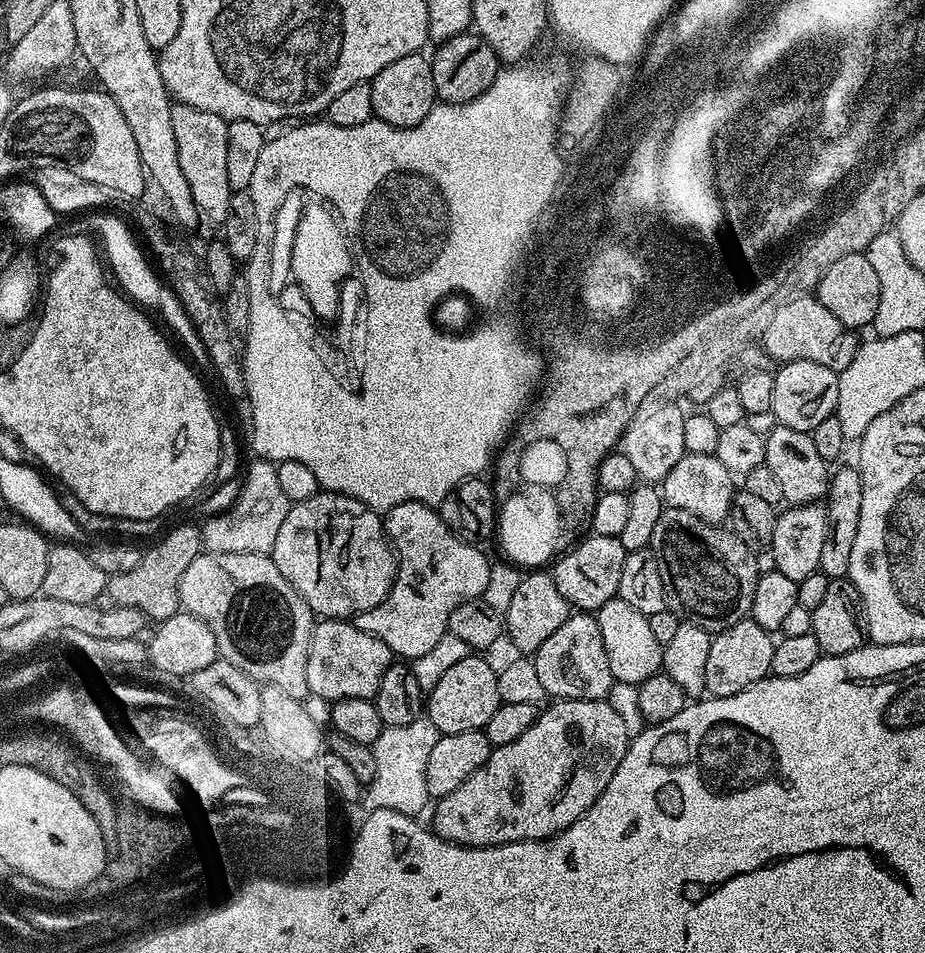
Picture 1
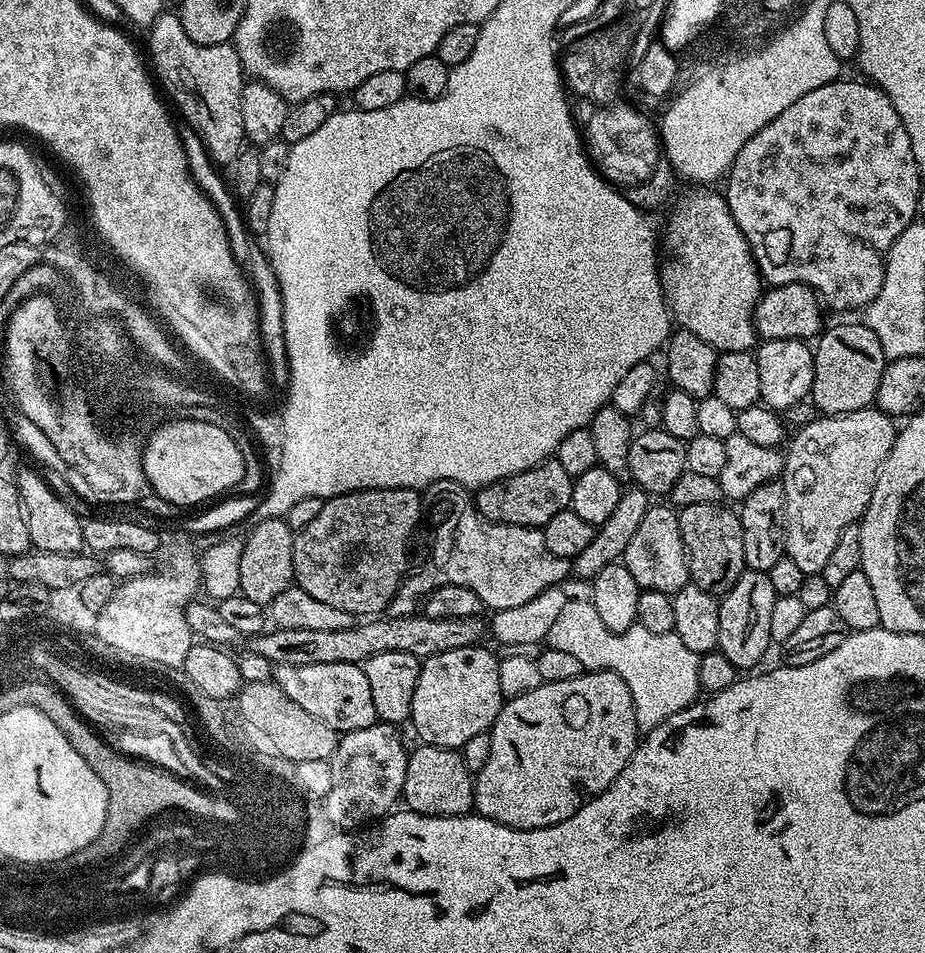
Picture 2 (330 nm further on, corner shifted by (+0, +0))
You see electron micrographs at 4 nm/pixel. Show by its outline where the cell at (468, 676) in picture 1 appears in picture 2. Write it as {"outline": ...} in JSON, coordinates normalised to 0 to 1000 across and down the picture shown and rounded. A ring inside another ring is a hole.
{"outline":[[[523,678],[482,682],[478,686],[457,689],[452,716],[448,720],[443,752],[443,761],[445,760],[446,766],[450,767],[451,778],[454,781],[468,781],[475,785],[496,787],[504,779],[508,779],[508,774],[512,774],[512,770],[529,767],[547,733],[543,728],[543,720],[538,720],[539,698],[538,688],[526,684]]]}

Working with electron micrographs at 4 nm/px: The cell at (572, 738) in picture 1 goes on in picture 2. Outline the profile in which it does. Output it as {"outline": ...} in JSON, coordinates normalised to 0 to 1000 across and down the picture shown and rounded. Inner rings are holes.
{"outline":[[[628,705],[625,711],[612,711],[612,716],[584,717],[581,722],[569,728],[560,728],[546,733],[545,740],[541,742],[541,748],[531,765],[530,795],[525,795],[525,804],[521,804],[519,810],[512,814],[512,848],[518,855],[524,856],[528,860],[537,860],[552,869],[589,869],[596,865],[608,863],[616,858],[631,845],[635,839],[641,839],[646,833],[651,833],[668,816],[668,812],[681,800],[690,780],[690,765],[688,763],[688,746],[685,737],[681,732],[681,720],[668,711],[663,705]]]}

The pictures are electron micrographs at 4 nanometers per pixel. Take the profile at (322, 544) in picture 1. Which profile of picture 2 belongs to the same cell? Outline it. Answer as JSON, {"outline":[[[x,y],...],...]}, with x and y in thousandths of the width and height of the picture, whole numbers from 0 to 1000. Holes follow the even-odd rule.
{"outline":[[[409,512],[349,526],[343,542],[319,559],[319,612],[335,627],[382,647],[414,643],[439,604],[437,570],[454,546],[454,520],[449,512]]]}

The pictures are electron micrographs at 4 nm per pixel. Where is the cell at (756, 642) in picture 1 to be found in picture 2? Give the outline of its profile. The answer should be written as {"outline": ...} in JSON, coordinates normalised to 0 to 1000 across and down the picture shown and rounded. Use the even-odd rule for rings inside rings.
{"outline":[[[806,598],[794,611],[788,621],[782,622],[776,644],[776,683],[785,686],[798,703],[813,703],[817,696],[836,679],[832,669],[832,647],[839,631],[837,615],[832,615],[829,600]]]}

